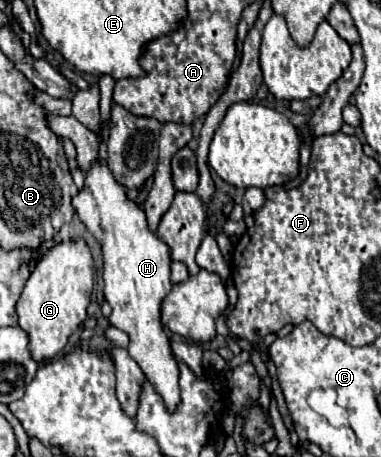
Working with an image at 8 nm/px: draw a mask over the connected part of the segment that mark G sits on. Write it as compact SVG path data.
M70 238L52 244L36 262L22 296L16 304L18 326L30 336L32 358L38 362L56 356L86 318L94 290L94 260L84 238Z

